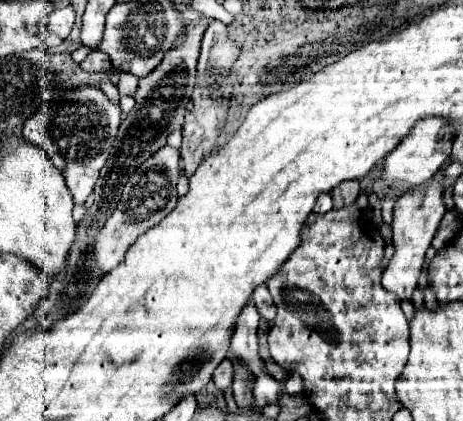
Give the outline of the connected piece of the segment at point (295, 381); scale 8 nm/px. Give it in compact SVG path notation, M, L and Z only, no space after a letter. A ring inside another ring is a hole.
M291 373L289 375L285 387L287 387L287 393L289 395L301 395L303 393L303 381L301 381L301 377L297 373Z

